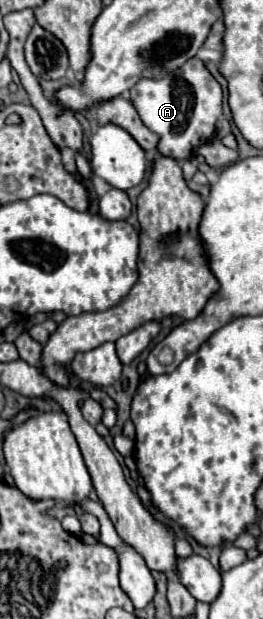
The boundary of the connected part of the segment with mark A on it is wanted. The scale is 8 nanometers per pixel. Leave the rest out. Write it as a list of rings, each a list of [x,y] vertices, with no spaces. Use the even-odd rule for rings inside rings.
[[[189,59],[181,69],[163,79],[143,79],[129,91],[141,121],[159,135],[159,149],[163,155],[187,159],[207,143],[205,133],[215,135],[215,125],[223,115],[223,89],[209,73],[201,59]]]

